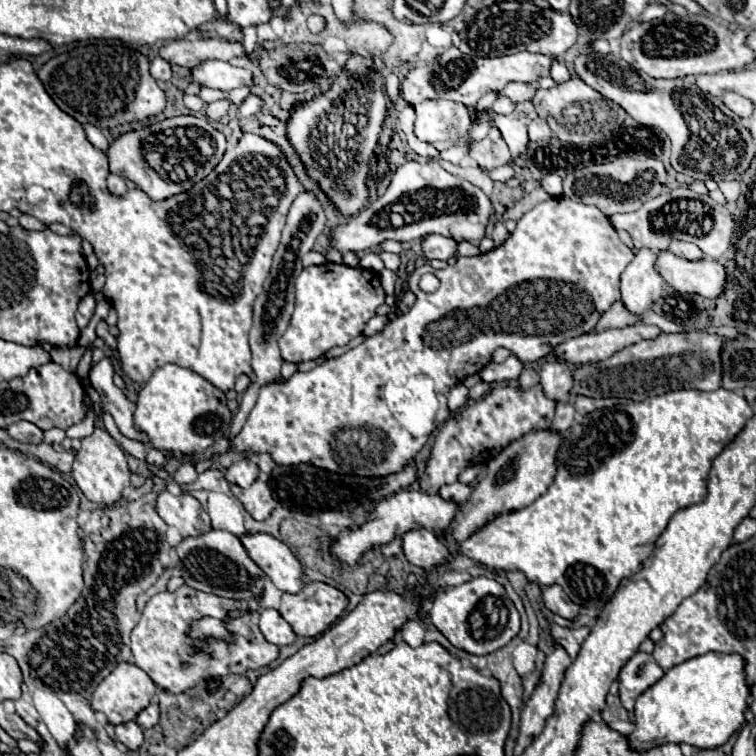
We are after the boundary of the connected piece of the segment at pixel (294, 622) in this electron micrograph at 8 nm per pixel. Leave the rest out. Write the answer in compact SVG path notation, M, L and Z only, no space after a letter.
M307 581L299 593L283 593L279 613L295 635L317 637L341 617L345 607L347 597L341 591L325 583Z

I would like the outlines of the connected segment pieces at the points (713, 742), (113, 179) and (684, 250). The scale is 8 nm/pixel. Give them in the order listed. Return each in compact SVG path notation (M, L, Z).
M705 653L705 655L693 657L681 665L671 667L653 687L649 687L643 695L637 697L635 711L633 711L635 731L627 735L629 745L635 751L649 751L663 743L687 743L699 749L719 747L743 725L745 721L743 713L747 709L747 695L749 695L749 687L745 683L743 659L739 655Z
M109 175L107 177L107 187L109 187L111 195L125 195L127 193L127 185L125 185L123 177L119 177L119 175Z
M671 243L669 251L673 255L677 255L677 257L687 259L687 261L701 261L703 259L701 249L697 245L693 245L693 243Z

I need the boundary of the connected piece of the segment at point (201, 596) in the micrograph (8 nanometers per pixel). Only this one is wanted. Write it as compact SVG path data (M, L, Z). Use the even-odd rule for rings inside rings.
M181 585L173 593L165 591L153 595L143 609L141 621L131 633L131 651L135 657L135 665L141 667L155 681L155 685L169 693L183 693L209 677L225 677L229 673L245 673L247 669L259 669L269 665L277 657L279 647L265 643L265 637L261 635L259 625L251 613L227 623L229 631L233 631L233 641L229 643L217 643L213 639L197 643L185 637L189 621L205 615L223 619L227 611L233 607L241 607L241 603L221 599L217 595L209 595L203 591L193 591L189 585ZM183 661L187 661L189 667L181 667Z

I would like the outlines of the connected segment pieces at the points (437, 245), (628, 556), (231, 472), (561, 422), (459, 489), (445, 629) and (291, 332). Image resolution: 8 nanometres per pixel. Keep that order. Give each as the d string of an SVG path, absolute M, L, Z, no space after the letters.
M429 235L423 239L423 255L427 261L431 261L431 259L447 261L455 253L455 247L457 247L457 243L443 235Z
M723 387L715 389L715 391L697 391L697 389L679 389L679 391L669 391L665 395L659 397L649 397L641 403L629 401L629 399L607 399L607 405L585 415L583 419L577 419L575 425L567 431L565 441L559 449L557 455L557 475L551 483L551 487L537 497L531 505L517 509L517 511L509 511L509 513L501 513L495 515L491 521L487 521L481 529L477 529L469 539L465 539L463 543L457 545L457 551L465 557L471 557L473 561L495 569L495 571L521 571L525 573L525 577L531 583L537 583L541 587L549 587L549 585L559 585L563 587L563 591L569 595L569 599L577 605L581 605L583 609L601 609L613 595L613 591L617 589L617 583L623 577L629 577L633 571L637 571L637 567L641 567L641 563L647 559L647 555L651 553L657 537L665 531L669 519L673 517L675 511L701 503L707 495L707 479L709 479L709 469L713 465L713 459L743 431L743 427L747 425L747 421L753 417L753 409L751 405L745 401L745 397L737 391L727 391Z
M247 457L233 463L225 471L225 479L229 479L229 483L235 483L239 487L249 487L257 479L257 475L259 475L259 467L253 461L249 461Z
M559 401L551 429L559 431L559 433L565 433L571 427L571 423L573 423L573 415L575 415L573 403L571 401Z
M451 483L451 485L445 485L445 487L441 487L441 491L439 491L439 495L443 497L443 499L449 499L449 501L455 501L455 503L465 503L469 497L471 497L471 493L473 493L473 489L471 489L471 485L463 485L463 483Z
M475 577L441 593L429 615L431 623L449 639L451 645L473 655L489 655L503 649L519 633L519 613L513 601L507 597L503 585L487 577Z
M323 263L307 267L297 277L297 303L291 323L279 339L281 357L291 363L309 361L325 355L331 347L347 345L357 337L365 323L375 315L377 307L385 301L385 291L379 275L365 269L351 269L347 265Z

